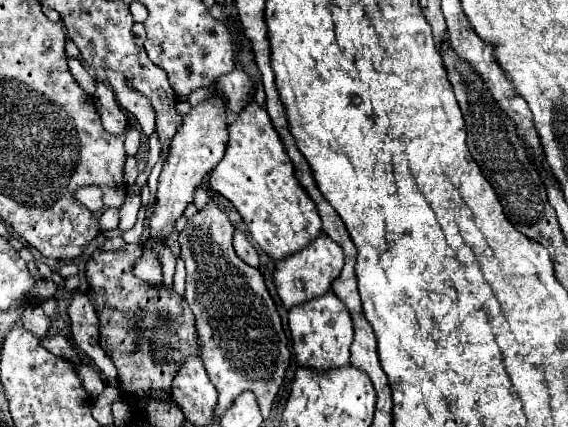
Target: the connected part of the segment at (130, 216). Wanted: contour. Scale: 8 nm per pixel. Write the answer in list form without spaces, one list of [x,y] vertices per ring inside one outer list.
[[[137,191],[129,193],[123,207],[121,207],[121,219],[119,219],[119,229],[121,231],[127,231],[135,225],[139,207],[141,207],[141,193],[137,193]]]

